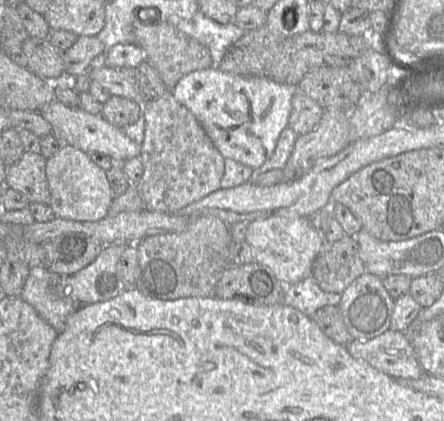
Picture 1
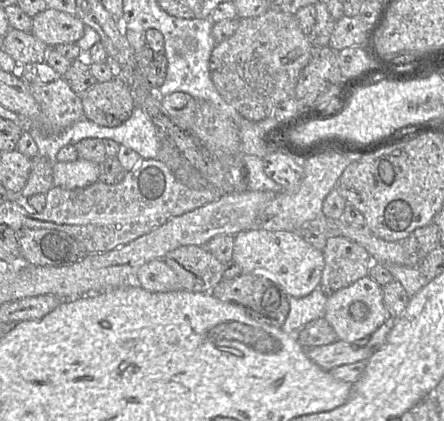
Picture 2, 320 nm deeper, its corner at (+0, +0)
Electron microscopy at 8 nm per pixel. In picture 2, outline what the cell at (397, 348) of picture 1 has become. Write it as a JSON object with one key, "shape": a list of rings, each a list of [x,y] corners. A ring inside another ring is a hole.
{"shape":[[[339,339],[331,344],[305,350],[307,356],[325,371],[341,365],[366,361],[373,353],[365,346],[357,346]]]}

